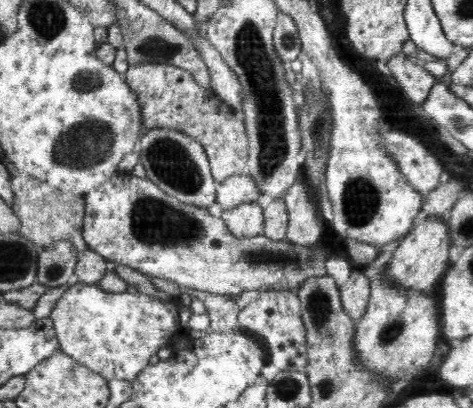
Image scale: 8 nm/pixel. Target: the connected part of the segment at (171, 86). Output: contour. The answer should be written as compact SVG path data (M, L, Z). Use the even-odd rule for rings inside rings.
M168 64L129 65L125 80L141 107L143 127L176 128L205 147L212 177L217 183L236 174L248 174L249 139L242 111L226 105L210 89L200 87L193 75Z

